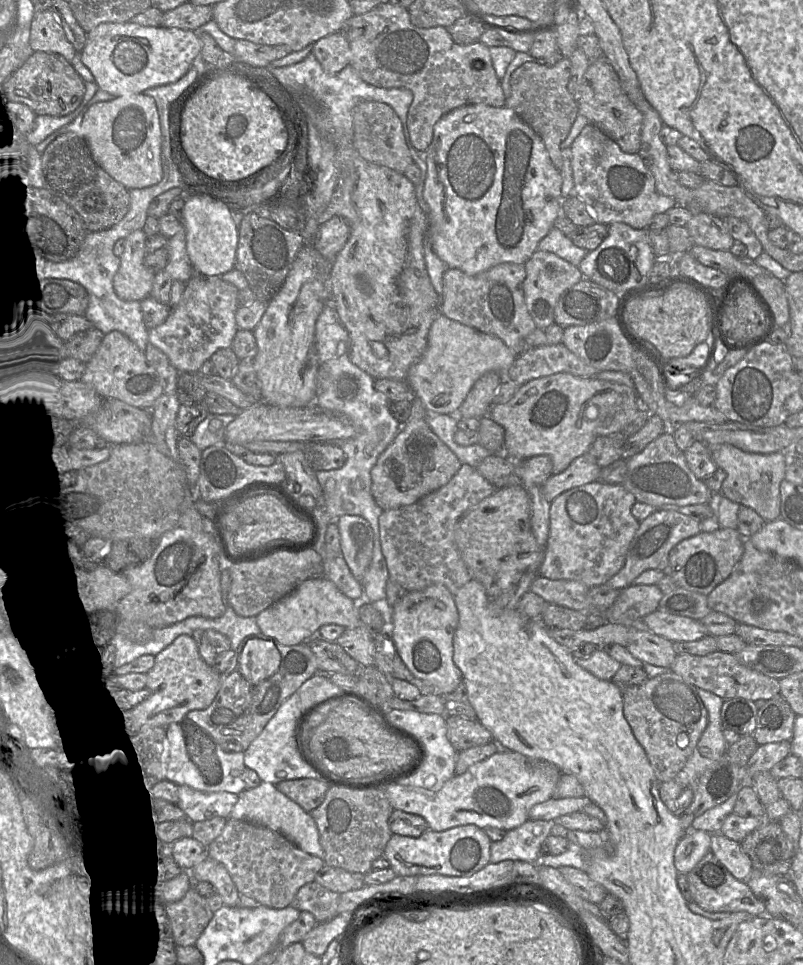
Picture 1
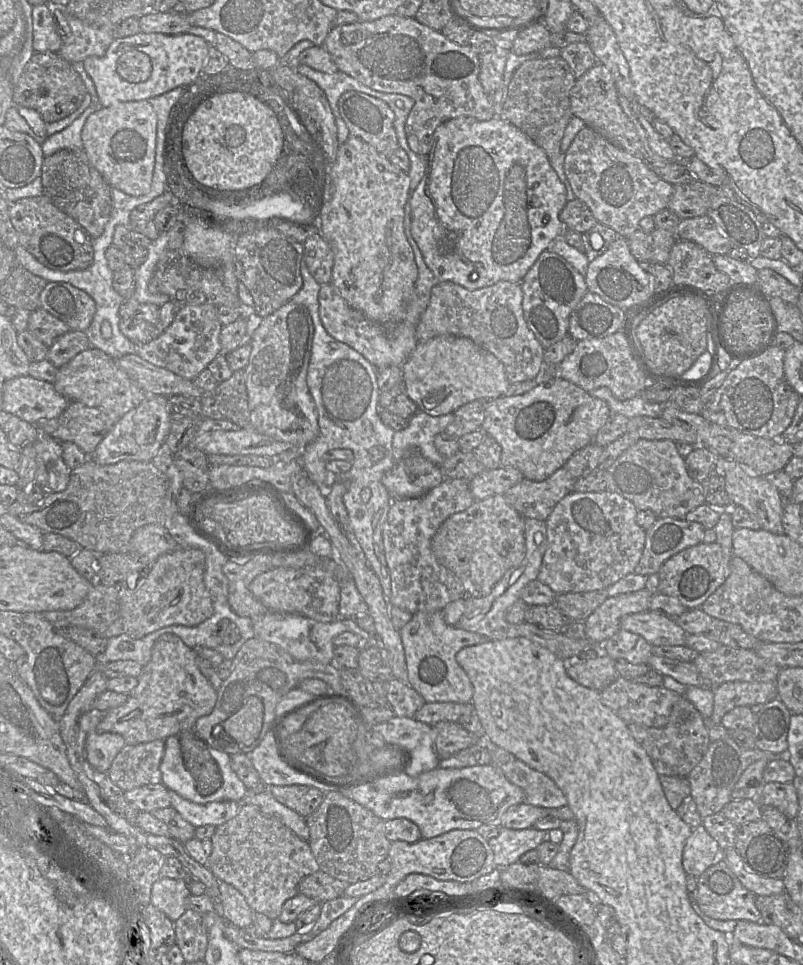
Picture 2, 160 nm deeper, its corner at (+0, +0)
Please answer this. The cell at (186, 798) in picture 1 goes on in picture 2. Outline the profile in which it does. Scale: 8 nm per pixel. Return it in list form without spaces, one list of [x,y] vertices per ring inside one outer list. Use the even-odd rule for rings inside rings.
[[[169,790],[170,806],[195,828],[205,825],[218,827],[237,816],[240,802],[220,801],[197,804]]]

